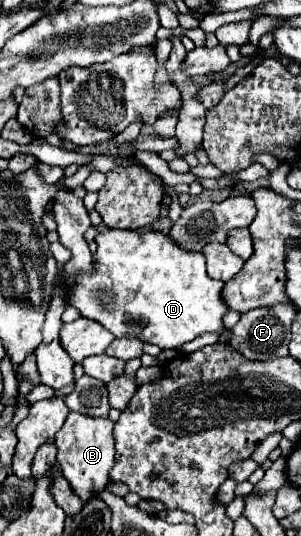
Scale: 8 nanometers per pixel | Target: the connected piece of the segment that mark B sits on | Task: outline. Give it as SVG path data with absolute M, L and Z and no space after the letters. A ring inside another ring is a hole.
M69 413L65 425L55 435L57 445L57 465L63 477L69 481L73 493L83 501L93 499L109 483L109 471L115 457L115 439L113 439L113 421L95 419L79 413Z

